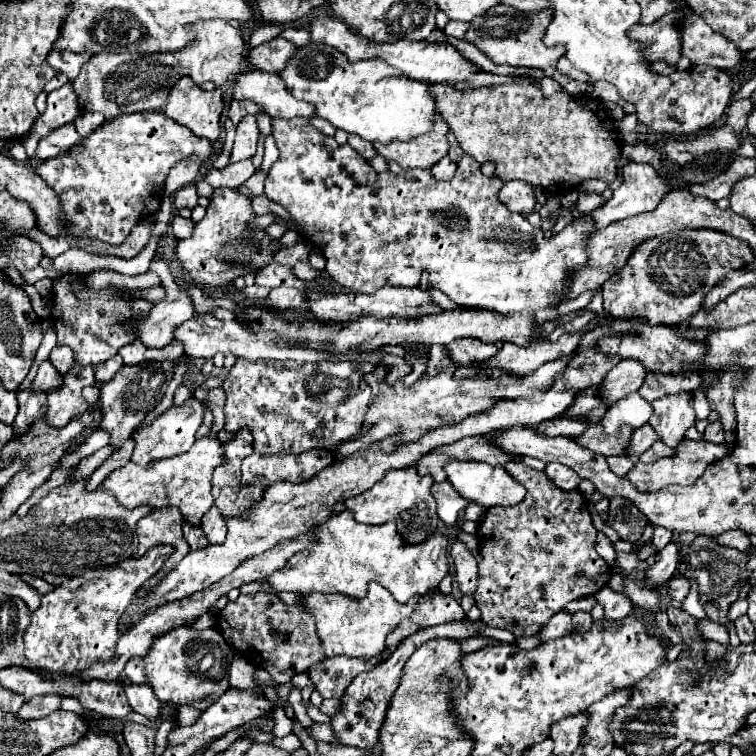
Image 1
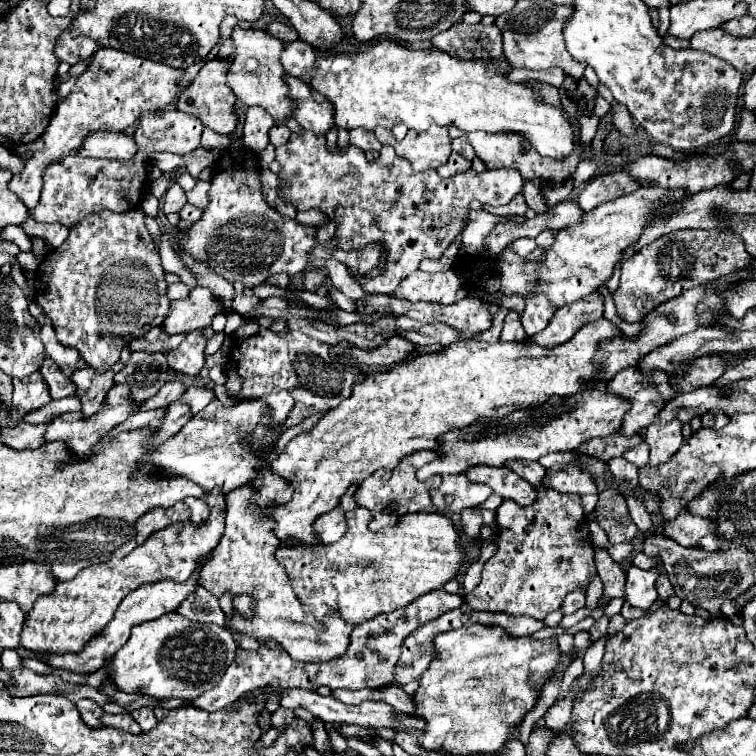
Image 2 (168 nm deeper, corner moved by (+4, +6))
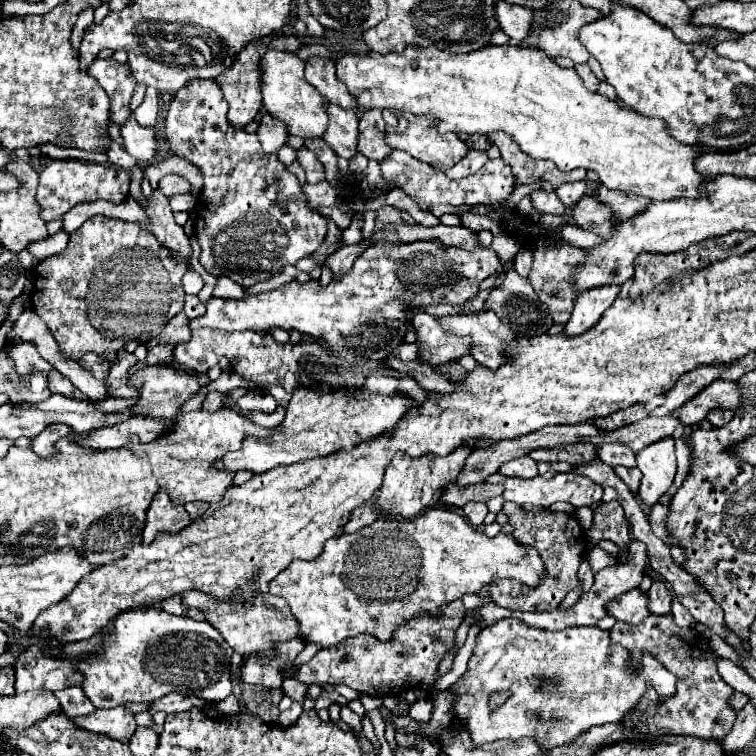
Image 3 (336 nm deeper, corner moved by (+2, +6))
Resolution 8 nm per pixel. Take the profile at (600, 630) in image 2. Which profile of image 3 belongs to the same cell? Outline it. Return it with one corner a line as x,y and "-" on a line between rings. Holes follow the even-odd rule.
505,618
495,622
493,626
483,628
477,634
477,642
473,648
473,654
469,658
469,666
465,674
449,686
447,690
455,696
453,702
453,720
463,722
465,730
471,736
471,742
477,746
483,746
485,742
495,740
519,740
523,736
531,736
537,742
541,742
547,748
561,746
565,742
571,742
577,734
589,730
591,726
607,724
607,722
619,722
623,714
635,706
635,702
645,692
645,686
651,684
659,700
675,694
677,678
653,656
643,656
643,668
633,672
629,666
629,652
627,650
613,650
609,644
609,632
601,630
597,626
589,628
569,628
559,632
547,632
525,626
517,618
-
493,692
509,692
507,702
503,706
489,710
487,698
491,698

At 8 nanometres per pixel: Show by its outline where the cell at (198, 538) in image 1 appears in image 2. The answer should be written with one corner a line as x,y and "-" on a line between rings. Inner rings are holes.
187,498
185,502
187,502
189,508
191,508
191,522
193,522
193,524
201,524
201,522
207,520
207,516
209,516
209,508
207,508
205,500

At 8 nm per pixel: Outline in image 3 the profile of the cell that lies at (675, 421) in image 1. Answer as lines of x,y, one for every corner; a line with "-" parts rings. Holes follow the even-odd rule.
663,438
637,452
637,468
643,472
639,498
645,504
653,506
669,490
677,472
675,440

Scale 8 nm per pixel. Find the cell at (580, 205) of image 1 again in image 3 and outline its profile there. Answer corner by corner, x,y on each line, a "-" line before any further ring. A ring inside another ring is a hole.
603,184
597,190
597,200
601,204
609,206
617,220
631,218
633,214
641,212
645,208
645,204
649,204
649,198
639,198
635,194
623,194
619,190
607,190
607,186
603,186

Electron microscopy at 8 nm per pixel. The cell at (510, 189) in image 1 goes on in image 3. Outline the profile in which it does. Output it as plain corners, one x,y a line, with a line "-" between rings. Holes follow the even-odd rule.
535,190
535,192
531,192
531,202
539,214
555,214
555,216
565,214
565,206
561,204
561,200
557,198
555,192

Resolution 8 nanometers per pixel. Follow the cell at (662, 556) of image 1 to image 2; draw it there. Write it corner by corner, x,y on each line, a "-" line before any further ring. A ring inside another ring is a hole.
631,566
631,570
627,572
627,584
625,584
623,600
635,608
649,610
653,606
653,602
657,600
657,590
655,590
657,576
659,576
657,568
645,572
641,568

